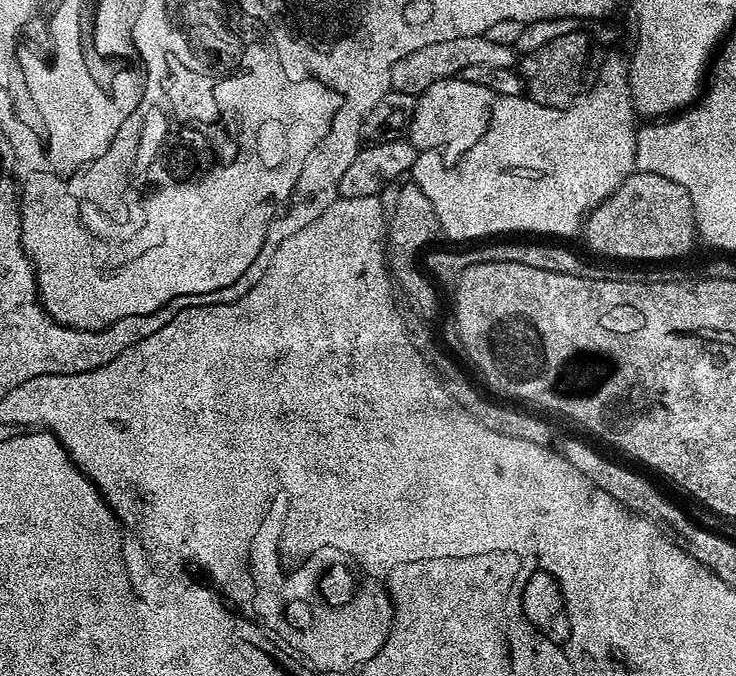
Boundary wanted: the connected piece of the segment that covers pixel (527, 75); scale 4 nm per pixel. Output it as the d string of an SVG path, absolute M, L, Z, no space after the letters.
M577 30L527 53L518 64L527 99L551 108L566 108L576 103L596 82L598 60L592 57L592 48L594 41L589 33Z

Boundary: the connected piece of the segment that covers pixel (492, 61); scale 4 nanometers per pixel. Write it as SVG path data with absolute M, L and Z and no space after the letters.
M487 35L450 38L448 42L434 42L432 46L414 50L414 54L406 54L406 58L398 58L398 62L394 62L394 70L390 70L390 82L393 92L419 97L421 92L434 86L434 82L451 80L482 66L511 68L517 60L518 52L513 45L490 42Z

